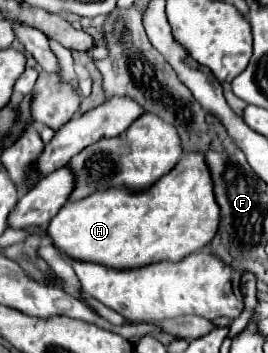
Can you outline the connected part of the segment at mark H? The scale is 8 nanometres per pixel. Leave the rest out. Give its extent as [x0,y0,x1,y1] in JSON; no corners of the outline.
[48,153,220,269]

